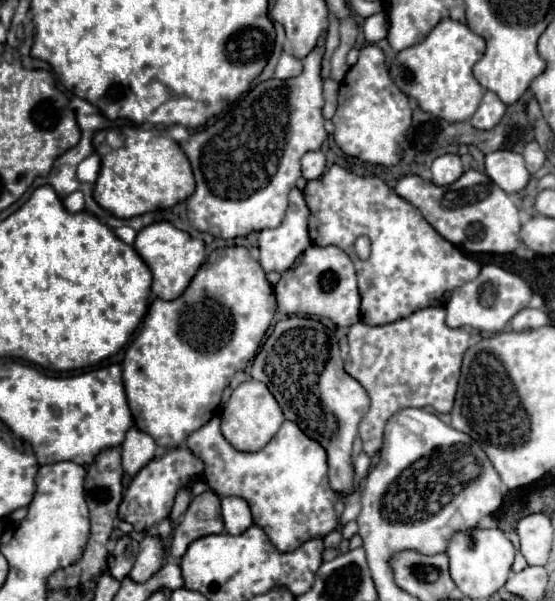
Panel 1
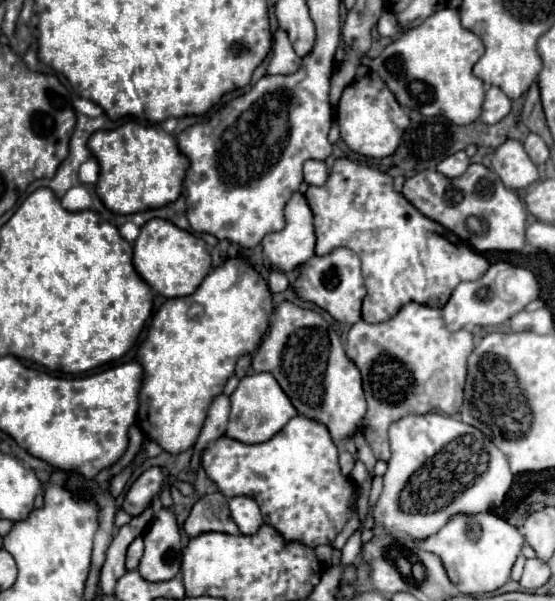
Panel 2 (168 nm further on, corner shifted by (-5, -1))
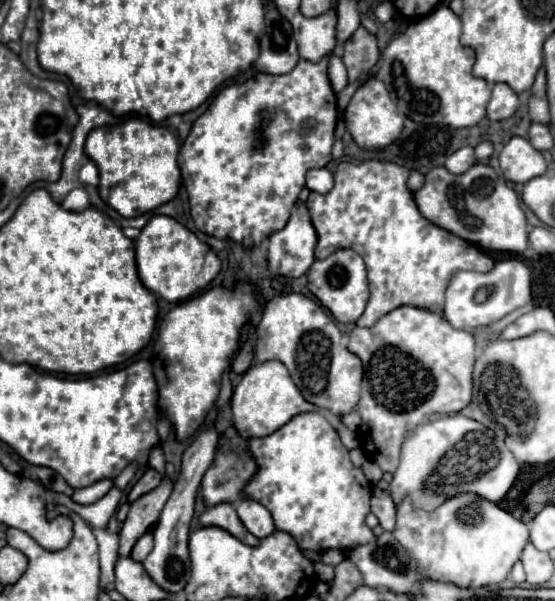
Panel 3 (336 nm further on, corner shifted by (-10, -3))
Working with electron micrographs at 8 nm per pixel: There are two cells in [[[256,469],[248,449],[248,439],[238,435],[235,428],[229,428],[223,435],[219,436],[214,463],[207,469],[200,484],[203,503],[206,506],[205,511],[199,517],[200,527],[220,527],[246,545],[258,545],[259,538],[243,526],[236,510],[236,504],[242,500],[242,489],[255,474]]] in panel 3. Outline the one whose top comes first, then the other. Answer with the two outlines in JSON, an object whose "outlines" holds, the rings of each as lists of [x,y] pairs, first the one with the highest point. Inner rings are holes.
{"outlines":[[[[229,428],[223,435],[219,436],[214,463],[207,469],[203,475],[203,480],[201,480],[200,490],[204,505],[211,507],[223,502],[233,504],[240,502],[242,489],[255,474],[256,469],[248,449],[248,439],[238,435],[235,428]]],[[[230,502],[206,506],[199,517],[200,527],[220,527],[249,546],[257,546],[259,538],[249,532],[237,516],[236,504]]]]}

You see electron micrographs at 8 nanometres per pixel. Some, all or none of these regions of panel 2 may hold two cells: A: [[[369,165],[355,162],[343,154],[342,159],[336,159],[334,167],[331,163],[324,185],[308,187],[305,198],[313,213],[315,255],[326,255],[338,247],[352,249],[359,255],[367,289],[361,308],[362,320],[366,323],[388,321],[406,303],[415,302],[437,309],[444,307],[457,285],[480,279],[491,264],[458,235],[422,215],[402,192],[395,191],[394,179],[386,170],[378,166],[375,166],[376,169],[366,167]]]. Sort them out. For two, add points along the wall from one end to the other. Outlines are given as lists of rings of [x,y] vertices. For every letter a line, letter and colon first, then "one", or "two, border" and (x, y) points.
A: one

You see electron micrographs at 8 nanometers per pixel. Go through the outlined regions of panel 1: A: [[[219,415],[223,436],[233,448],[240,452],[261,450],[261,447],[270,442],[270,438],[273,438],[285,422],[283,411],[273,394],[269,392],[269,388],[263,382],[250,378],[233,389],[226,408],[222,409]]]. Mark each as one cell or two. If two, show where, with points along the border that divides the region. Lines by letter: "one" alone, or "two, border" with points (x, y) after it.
A: one

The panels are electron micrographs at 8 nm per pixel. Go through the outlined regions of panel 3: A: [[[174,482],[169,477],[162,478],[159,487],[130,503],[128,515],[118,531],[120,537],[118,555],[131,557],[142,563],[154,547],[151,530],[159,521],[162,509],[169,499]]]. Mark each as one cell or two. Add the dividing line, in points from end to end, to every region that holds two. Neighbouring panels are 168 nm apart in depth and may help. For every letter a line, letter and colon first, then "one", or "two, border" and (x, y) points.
A: two, border (150, 531), (145, 532), (134, 543), (130, 550), (130, 556)

